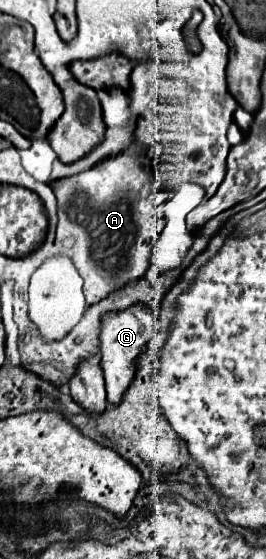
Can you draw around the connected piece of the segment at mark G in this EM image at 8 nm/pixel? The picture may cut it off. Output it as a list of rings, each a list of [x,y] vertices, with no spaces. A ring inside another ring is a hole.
[[[133,306],[125,312],[117,314],[105,314],[101,324],[101,368],[107,388],[107,402],[117,406],[121,402],[121,394],[131,386],[135,372],[137,372],[137,358],[149,348],[151,336],[153,336],[153,314],[147,306]]]

